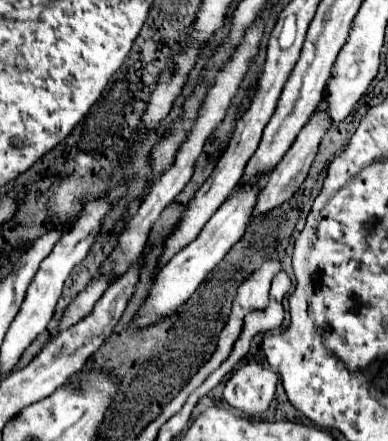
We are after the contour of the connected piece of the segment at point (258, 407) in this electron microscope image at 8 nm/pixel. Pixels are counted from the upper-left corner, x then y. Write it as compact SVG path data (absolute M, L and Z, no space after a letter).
M247 363L239 367L227 381L223 397L229 405L247 415L263 413L273 401L277 385L277 375L257 363Z

